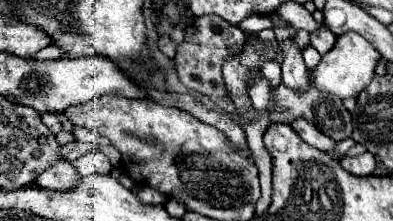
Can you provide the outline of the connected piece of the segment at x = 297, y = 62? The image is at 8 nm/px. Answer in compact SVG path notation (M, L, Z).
M292 38L278 40L278 48L284 56L282 60L282 84L306 90L308 88L308 76L306 76L306 64L302 58L302 50L292 42Z

